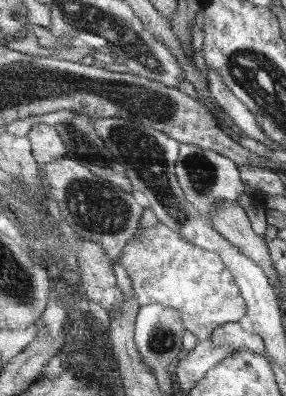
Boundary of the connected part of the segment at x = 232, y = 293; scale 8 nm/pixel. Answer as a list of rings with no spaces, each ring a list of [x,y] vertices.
[[[162,223],[143,227],[117,259],[128,273],[141,307],[161,302],[179,310],[185,328],[204,341],[223,324],[239,322],[248,314],[248,303],[221,255],[188,242],[179,233]]]

